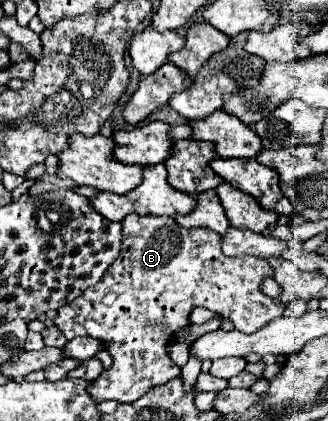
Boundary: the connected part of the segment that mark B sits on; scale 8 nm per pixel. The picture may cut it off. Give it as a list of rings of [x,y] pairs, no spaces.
[[[128,215],[122,221],[122,251],[120,257],[108,267],[108,273],[96,283],[88,287],[84,295],[76,297],[76,301],[60,307],[54,317],[56,327],[66,335],[66,339],[74,337],[94,337],[104,349],[112,355],[112,367],[104,371],[96,381],[88,385],[88,395],[96,401],[118,401],[132,403],[154,385],[168,383],[170,379],[180,375],[180,367],[176,367],[166,353],[166,345],[172,337],[190,325],[190,313],[194,307],[206,307],[212,313],[234,323],[234,329],[240,333],[254,333],[264,327],[270,319],[276,319],[284,313],[284,303],[266,297],[260,291],[260,283],[264,277],[272,277],[272,269],[264,259],[256,257],[224,257],[220,251],[220,235],[210,229],[184,229],[176,225],[172,217],[154,217],[154,215]]]

